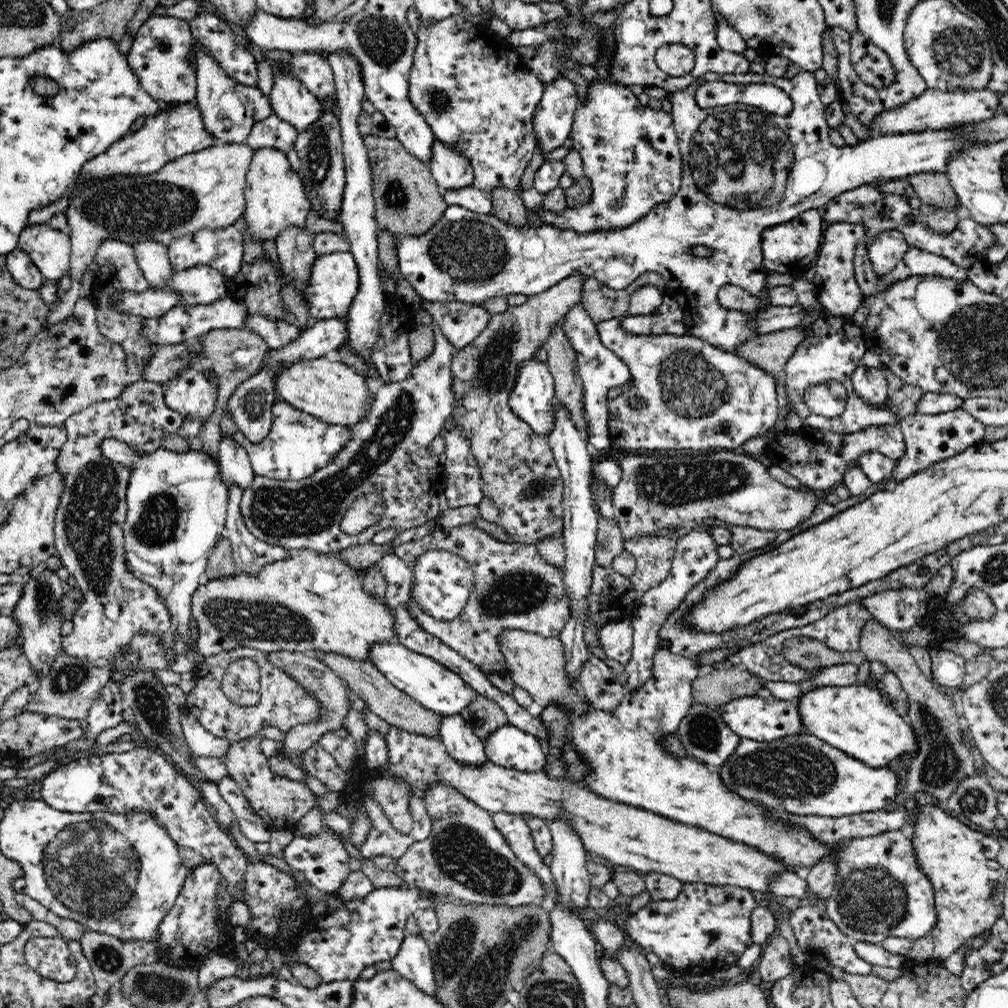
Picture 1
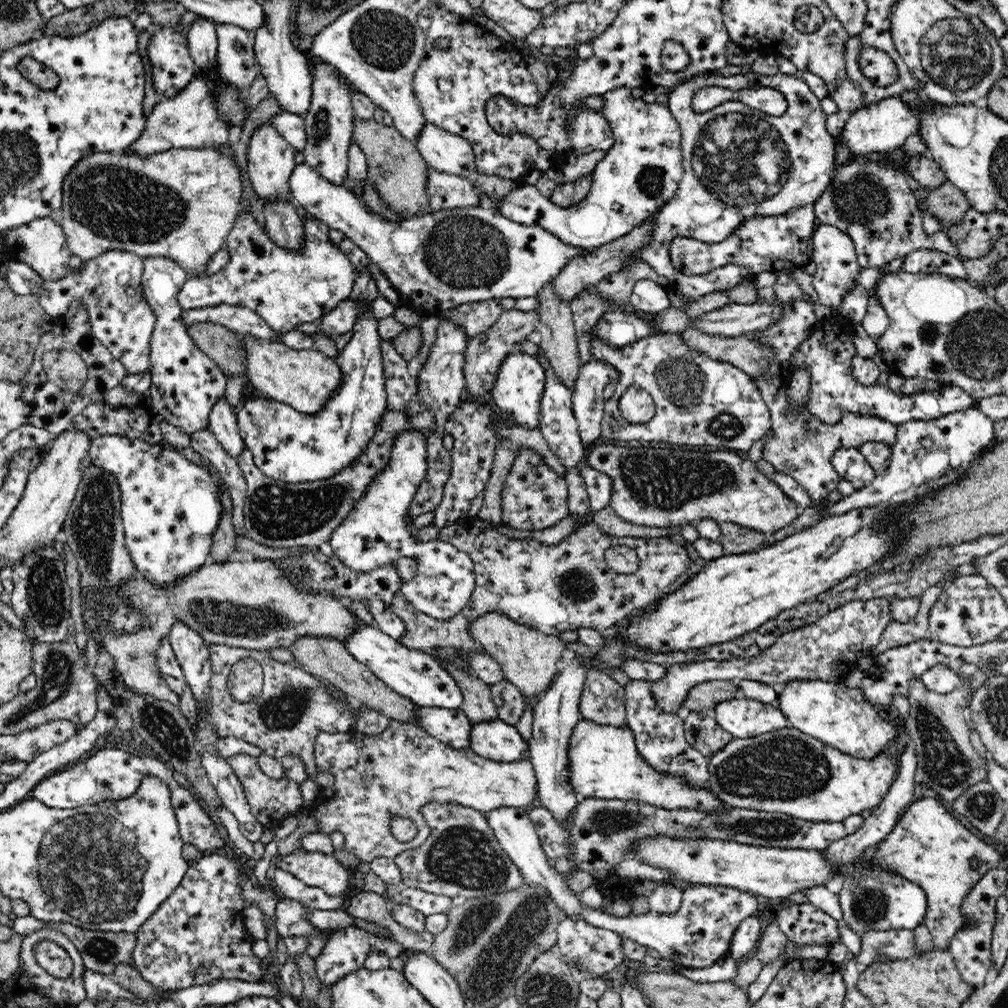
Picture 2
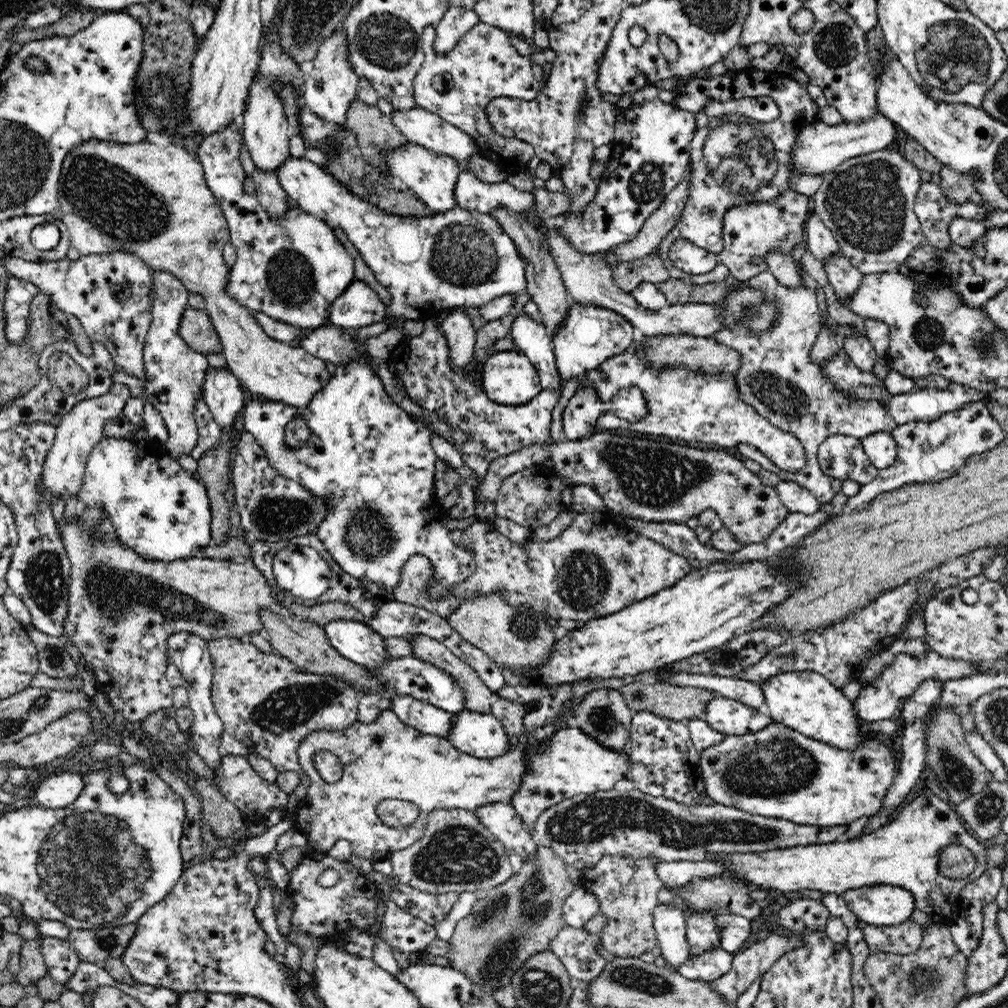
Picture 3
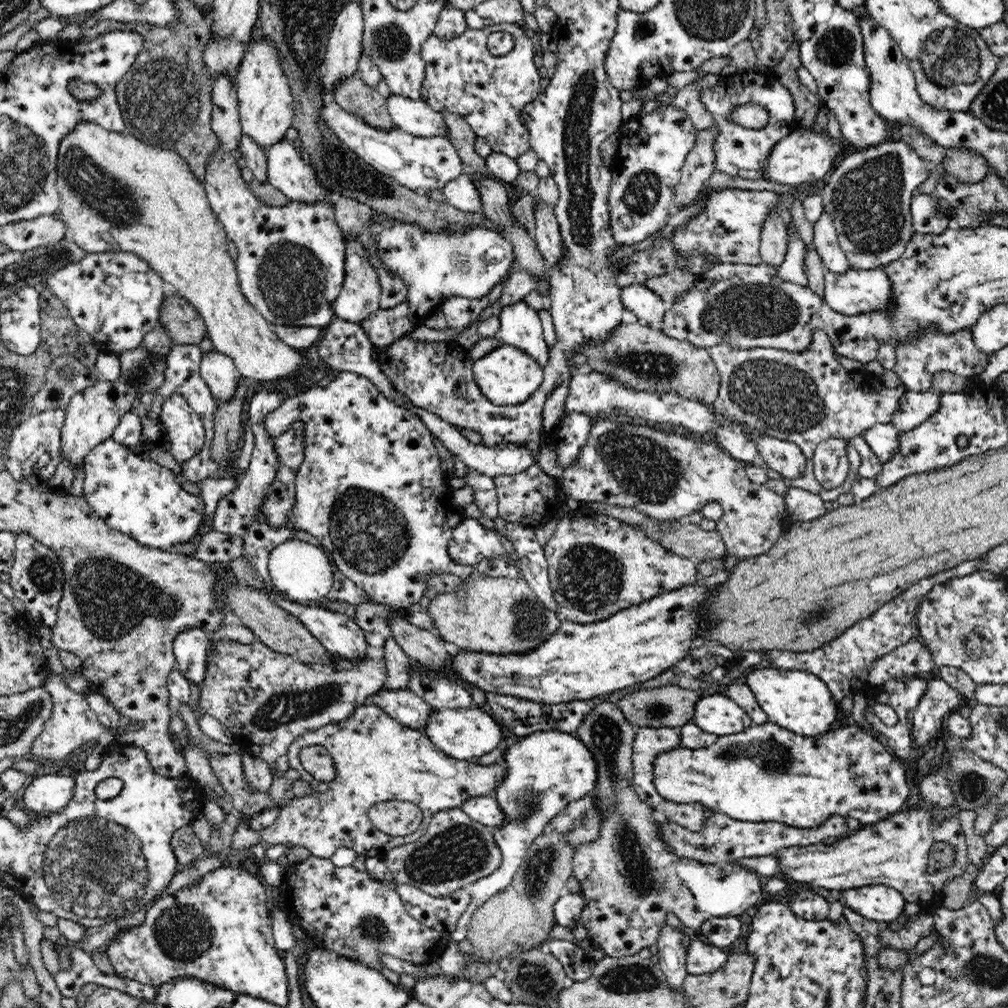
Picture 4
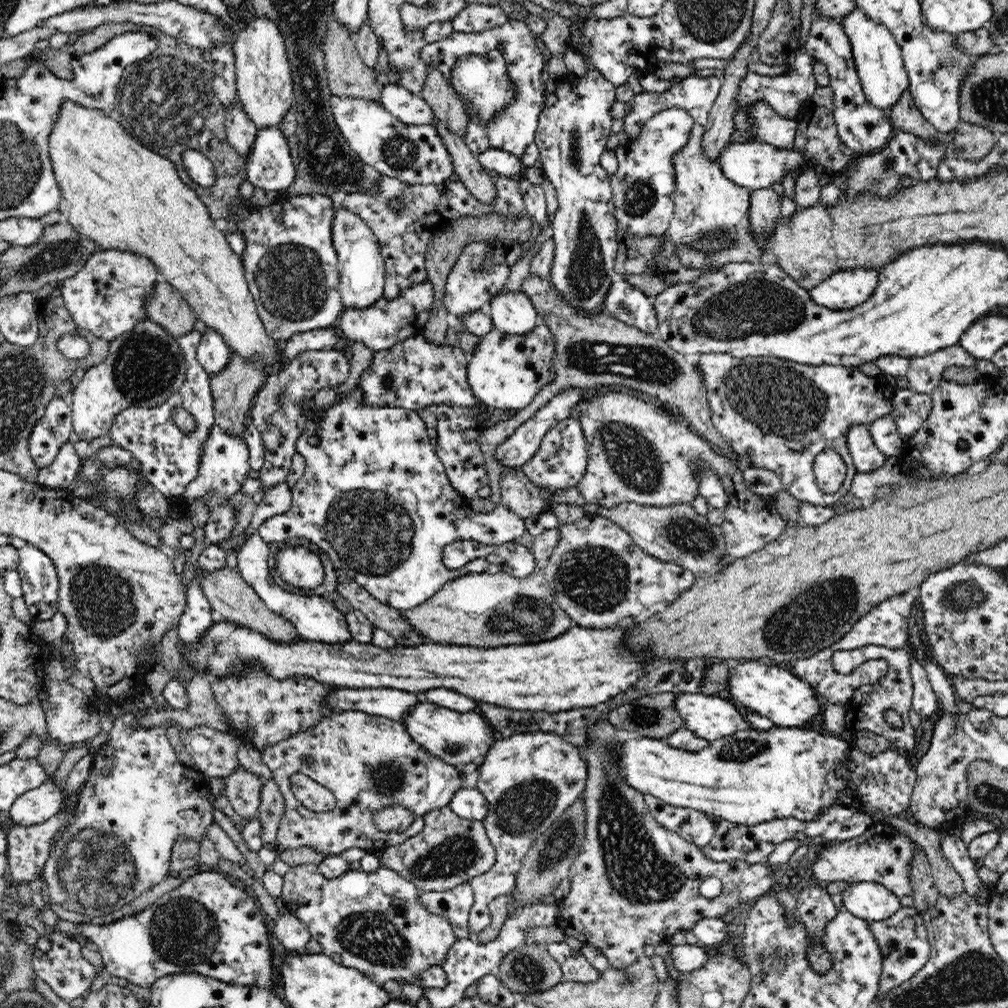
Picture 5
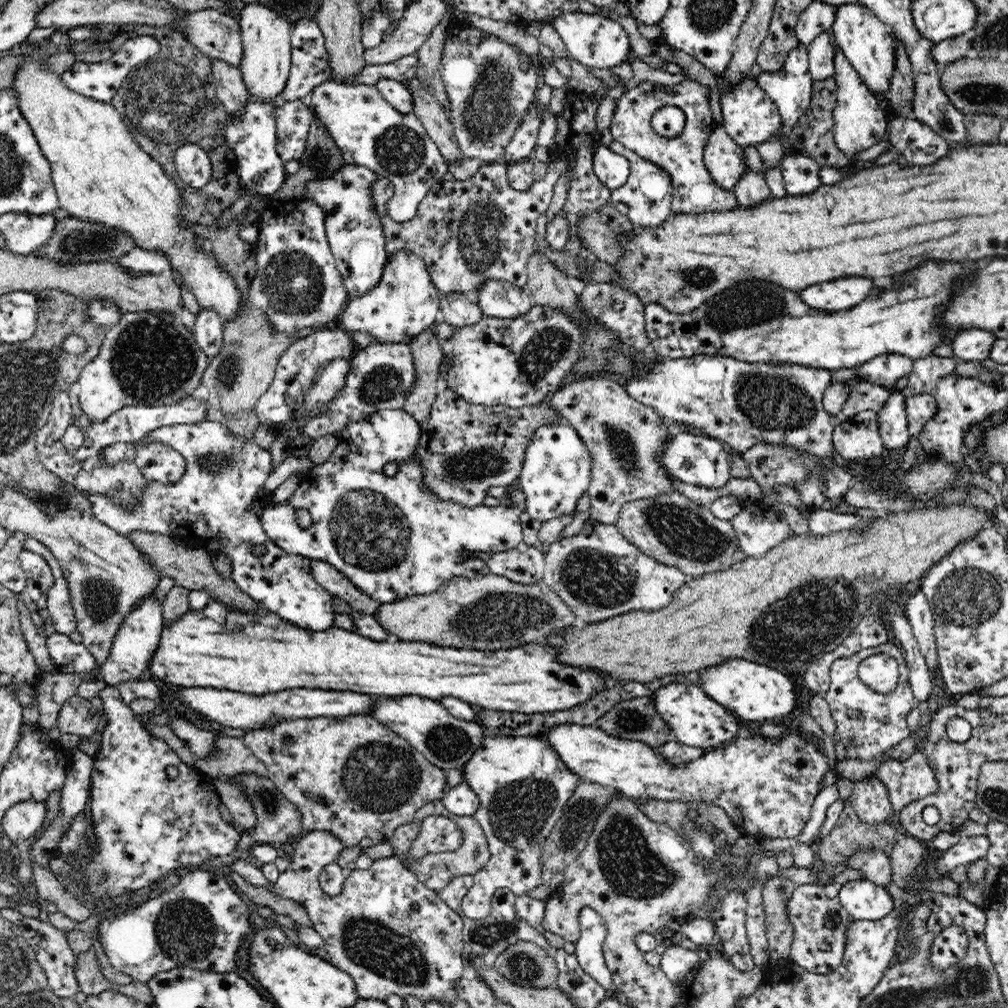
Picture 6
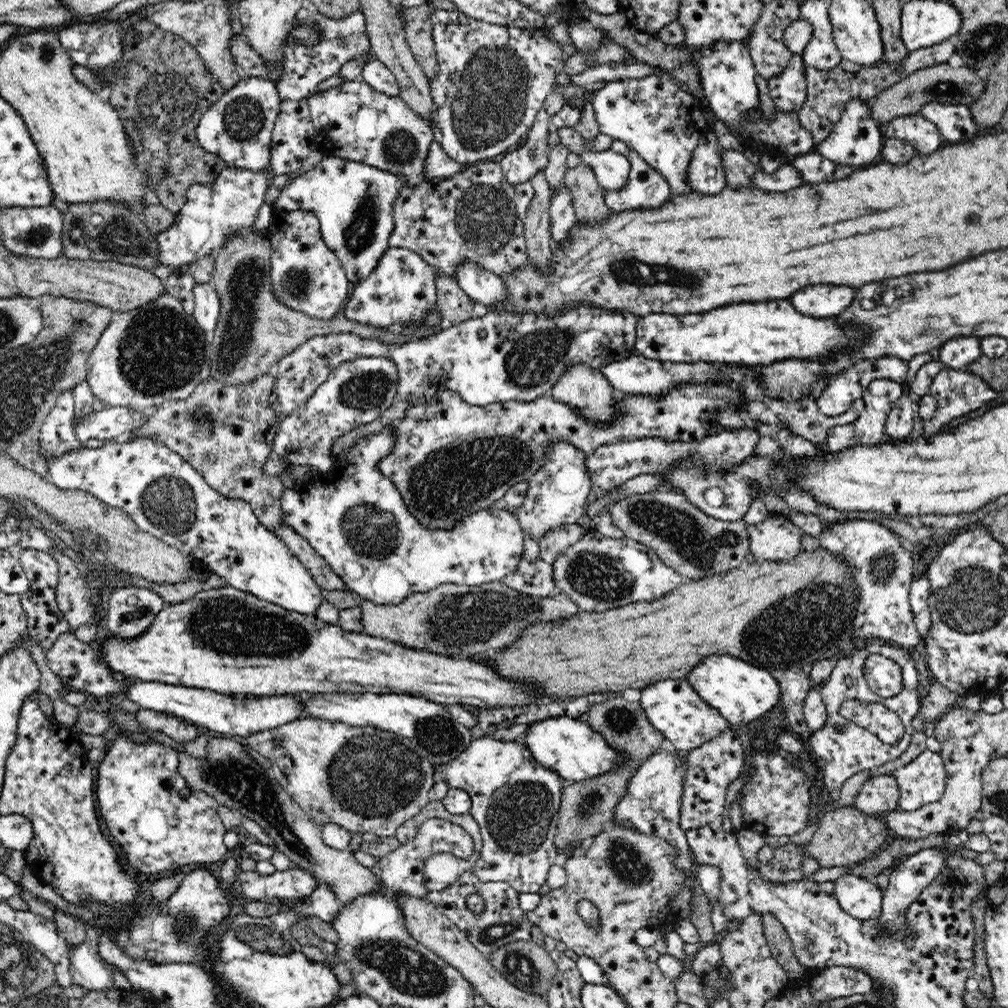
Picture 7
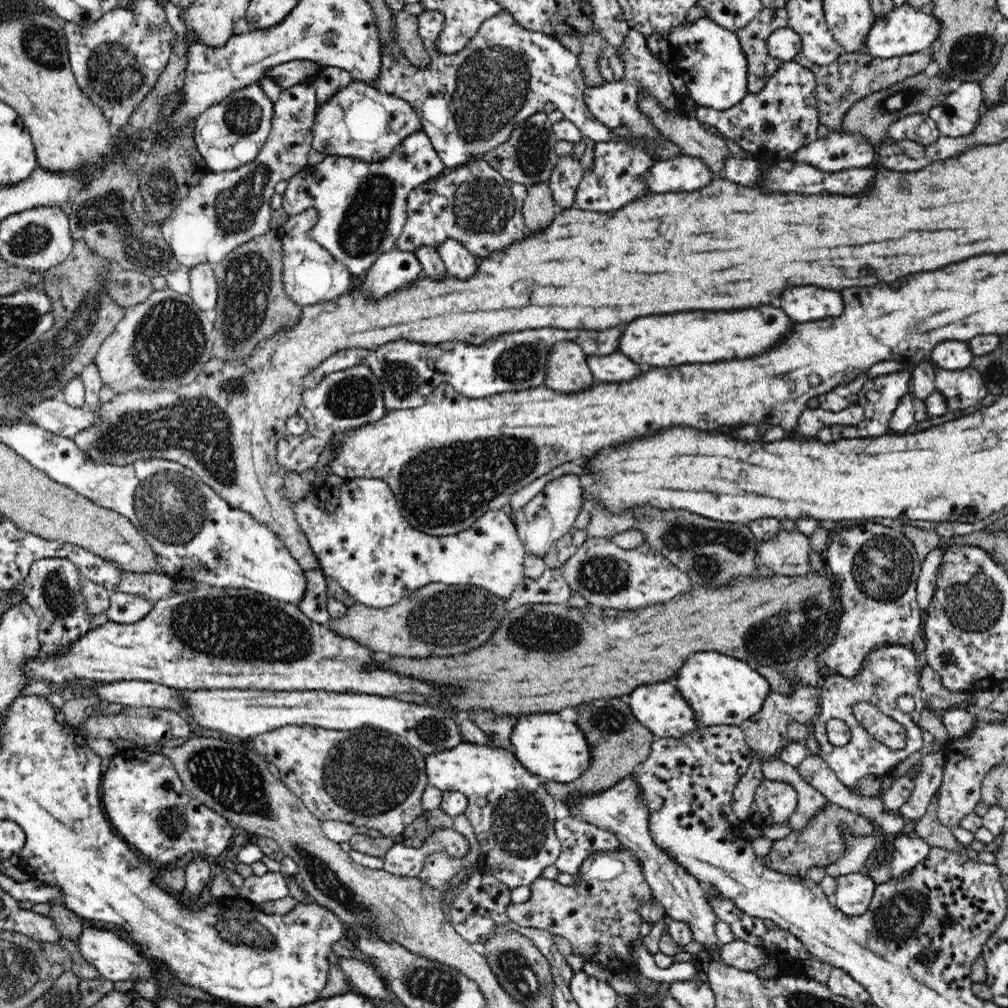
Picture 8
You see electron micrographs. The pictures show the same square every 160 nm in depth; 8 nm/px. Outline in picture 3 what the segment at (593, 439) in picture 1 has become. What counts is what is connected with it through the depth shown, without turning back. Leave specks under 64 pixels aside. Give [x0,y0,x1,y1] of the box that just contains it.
[562,386,611,441]

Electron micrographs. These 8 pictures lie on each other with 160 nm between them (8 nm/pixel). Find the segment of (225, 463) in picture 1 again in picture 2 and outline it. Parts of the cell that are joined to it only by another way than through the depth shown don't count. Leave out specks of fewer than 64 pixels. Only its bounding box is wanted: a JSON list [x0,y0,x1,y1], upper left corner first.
[209,396,245,460]

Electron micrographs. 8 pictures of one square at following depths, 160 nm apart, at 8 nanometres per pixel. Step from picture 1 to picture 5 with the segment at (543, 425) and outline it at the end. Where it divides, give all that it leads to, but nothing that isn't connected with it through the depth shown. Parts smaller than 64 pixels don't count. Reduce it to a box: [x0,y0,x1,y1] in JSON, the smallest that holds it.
[467,315,554,410]

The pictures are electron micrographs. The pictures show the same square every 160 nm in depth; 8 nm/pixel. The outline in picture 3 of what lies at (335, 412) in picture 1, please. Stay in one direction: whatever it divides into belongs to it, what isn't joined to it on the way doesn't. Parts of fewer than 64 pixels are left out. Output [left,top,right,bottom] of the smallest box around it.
[57,139,331,408]

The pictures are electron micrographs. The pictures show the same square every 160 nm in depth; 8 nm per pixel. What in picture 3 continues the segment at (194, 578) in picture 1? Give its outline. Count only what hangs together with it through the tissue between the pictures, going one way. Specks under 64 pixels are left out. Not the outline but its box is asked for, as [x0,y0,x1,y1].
[77,437,223,778]

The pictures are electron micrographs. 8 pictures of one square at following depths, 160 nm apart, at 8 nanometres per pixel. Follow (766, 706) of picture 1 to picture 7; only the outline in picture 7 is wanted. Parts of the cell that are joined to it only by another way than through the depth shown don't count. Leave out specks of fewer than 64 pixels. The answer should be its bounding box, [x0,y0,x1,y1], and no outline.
[639,680,731,751]

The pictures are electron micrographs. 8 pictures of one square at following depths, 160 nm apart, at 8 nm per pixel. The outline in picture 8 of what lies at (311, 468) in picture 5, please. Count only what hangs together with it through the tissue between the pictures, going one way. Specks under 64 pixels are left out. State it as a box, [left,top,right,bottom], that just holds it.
[292,477,526,609]

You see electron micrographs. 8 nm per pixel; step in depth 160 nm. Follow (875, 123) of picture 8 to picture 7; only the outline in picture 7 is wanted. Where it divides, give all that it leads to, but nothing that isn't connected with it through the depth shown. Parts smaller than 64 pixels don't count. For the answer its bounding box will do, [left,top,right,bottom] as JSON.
[868,63,988,127]

